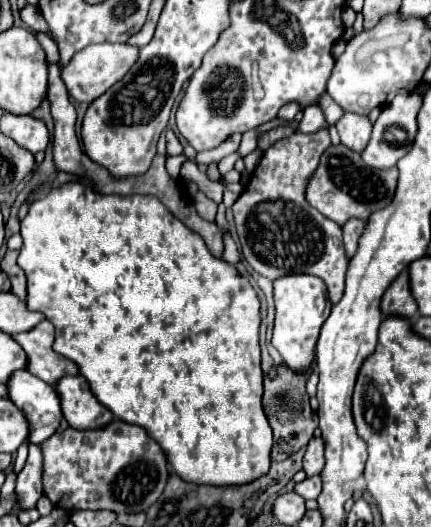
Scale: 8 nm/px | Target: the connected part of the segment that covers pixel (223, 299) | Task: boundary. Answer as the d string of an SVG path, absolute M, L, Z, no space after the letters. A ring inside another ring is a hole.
M69 181L61 187L51 189L43 199L29 205L27 217L21 221L23 247L19 251L17 265L27 275L27 309L41 311L55 325L53 349L79 365L81 375L89 381L91 391L115 417L135 423L163 447L173 471L185 481L205 483L205 485L243 485L261 477L269 471L269 453L273 445L273 433L261 407L263 395L263 375L261 375L261 349L259 349L259 327L261 311L259 297L251 287L249 279L239 275L239 271L227 261L213 257L205 241L191 229L187 229L179 219L171 215L151 195L103 195L91 185L81 181Z

